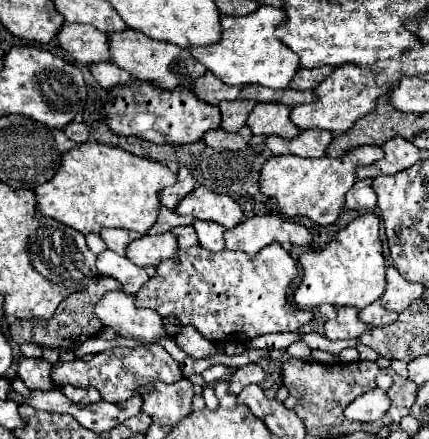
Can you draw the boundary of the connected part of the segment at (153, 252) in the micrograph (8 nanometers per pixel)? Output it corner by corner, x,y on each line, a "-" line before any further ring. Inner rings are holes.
156,234
156,236
142,236
140,240
134,240
128,244
126,258
134,262
136,266
158,266
162,260
172,258
178,250
178,242
174,234

